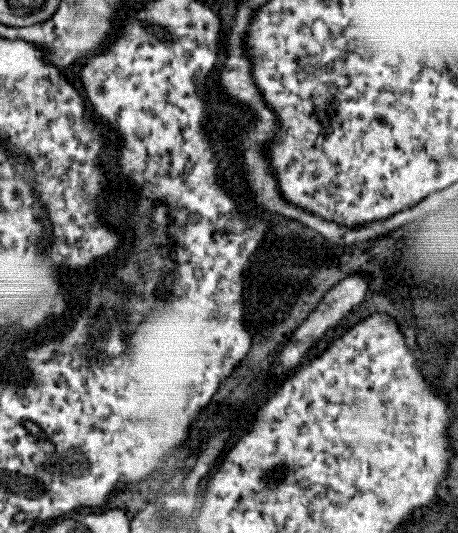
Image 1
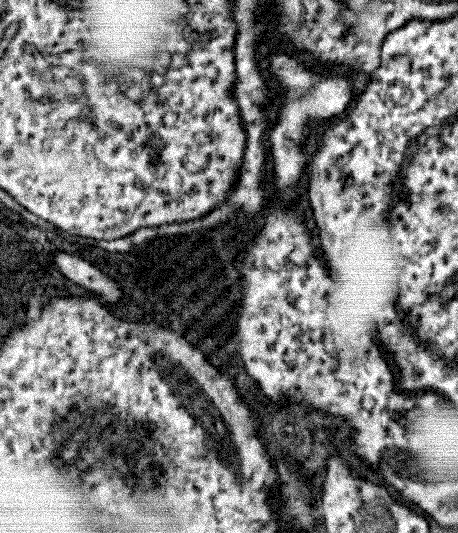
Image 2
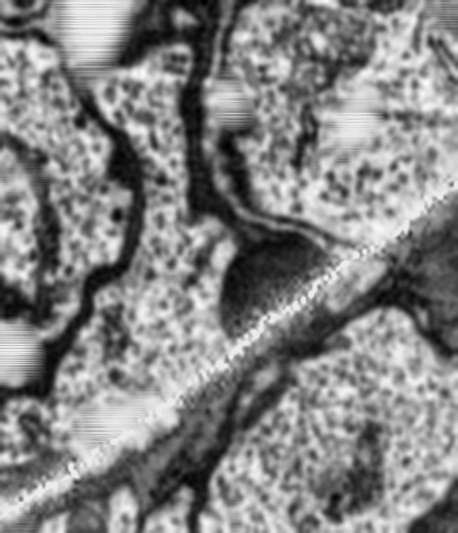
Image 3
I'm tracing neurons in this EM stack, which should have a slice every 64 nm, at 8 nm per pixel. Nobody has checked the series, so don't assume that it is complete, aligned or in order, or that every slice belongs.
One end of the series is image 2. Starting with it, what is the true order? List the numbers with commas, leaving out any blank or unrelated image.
2, 3, 1

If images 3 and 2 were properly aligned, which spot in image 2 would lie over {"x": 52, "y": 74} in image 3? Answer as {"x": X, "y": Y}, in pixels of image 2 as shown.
{"x": 399, "y": 70}

